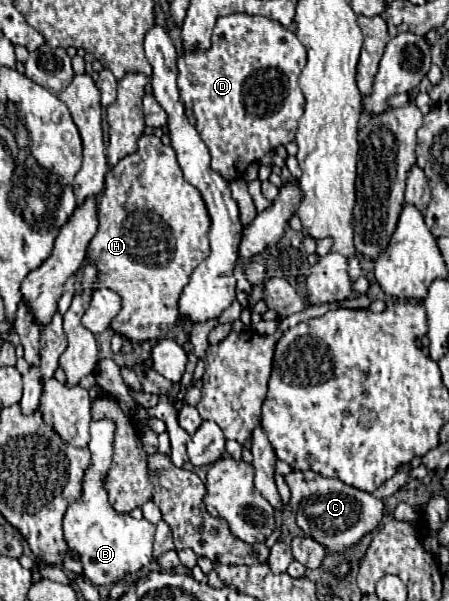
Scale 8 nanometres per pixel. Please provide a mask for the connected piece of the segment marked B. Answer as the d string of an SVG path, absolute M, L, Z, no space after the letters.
M109 419L91 421L91 441L89 451L93 465L85 473L83 483L83 497L81 501L69 505L65 519L63 519L63 531L65 541L69 547L79 553L83 563L83 575L93 585L111 585L119 579L123 579L129 573L135 573L143 567L147 567L153 561L153 537L155 537L155 525L151 525L147 519L133 519L131 515L117 515L107 501L103 479L111 465L113 455L113 423Z

